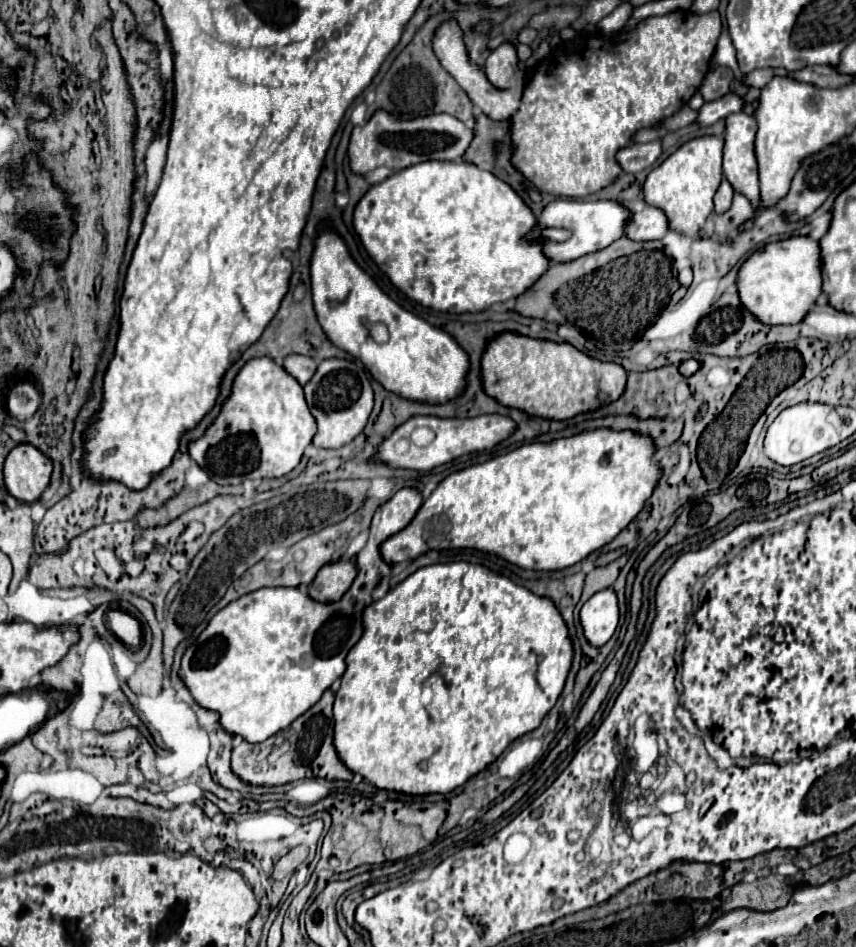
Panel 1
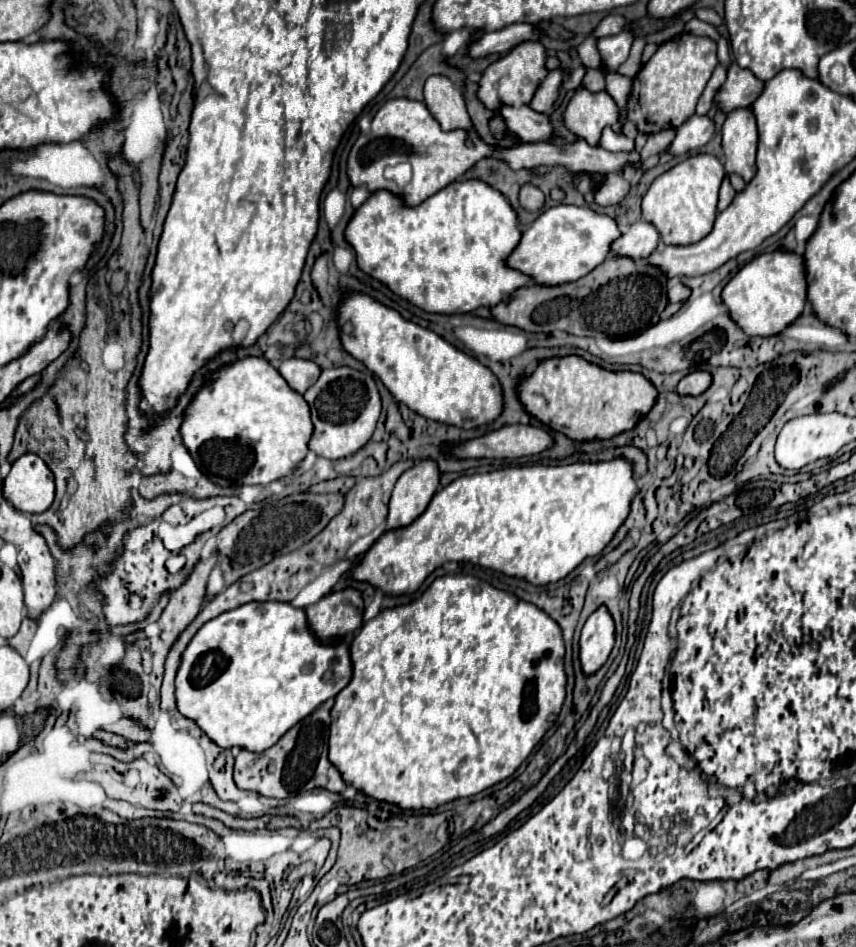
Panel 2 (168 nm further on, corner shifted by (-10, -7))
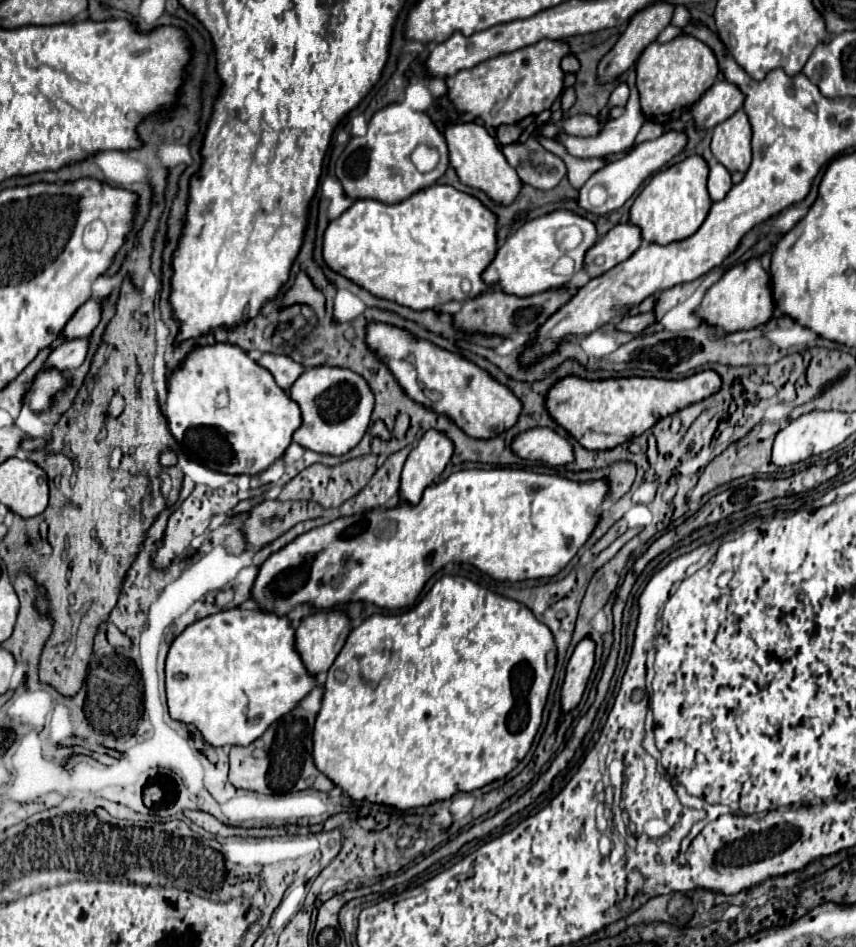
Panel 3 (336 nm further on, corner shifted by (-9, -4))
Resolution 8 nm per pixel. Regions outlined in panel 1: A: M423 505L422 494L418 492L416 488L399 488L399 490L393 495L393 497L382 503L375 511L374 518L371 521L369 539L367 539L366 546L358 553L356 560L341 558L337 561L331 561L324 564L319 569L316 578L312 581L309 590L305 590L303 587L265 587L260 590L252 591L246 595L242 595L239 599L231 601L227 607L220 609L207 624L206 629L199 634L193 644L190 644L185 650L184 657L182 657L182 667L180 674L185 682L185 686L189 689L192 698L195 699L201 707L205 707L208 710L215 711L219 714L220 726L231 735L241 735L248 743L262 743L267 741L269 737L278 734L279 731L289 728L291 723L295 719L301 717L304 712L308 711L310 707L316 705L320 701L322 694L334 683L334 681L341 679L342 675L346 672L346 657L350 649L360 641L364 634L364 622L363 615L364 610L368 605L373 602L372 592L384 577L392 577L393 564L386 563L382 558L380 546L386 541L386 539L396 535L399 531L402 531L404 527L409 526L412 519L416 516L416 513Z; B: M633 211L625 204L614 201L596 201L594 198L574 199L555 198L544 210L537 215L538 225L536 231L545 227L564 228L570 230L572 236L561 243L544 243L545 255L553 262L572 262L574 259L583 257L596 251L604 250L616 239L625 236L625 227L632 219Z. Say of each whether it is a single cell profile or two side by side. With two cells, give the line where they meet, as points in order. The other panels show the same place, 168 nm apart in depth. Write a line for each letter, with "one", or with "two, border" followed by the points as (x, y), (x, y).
A: two, border (356, 560), (356, 575), (350, 586), (337, 600), (321, 602), (313, 598), (308, 591)
B: one

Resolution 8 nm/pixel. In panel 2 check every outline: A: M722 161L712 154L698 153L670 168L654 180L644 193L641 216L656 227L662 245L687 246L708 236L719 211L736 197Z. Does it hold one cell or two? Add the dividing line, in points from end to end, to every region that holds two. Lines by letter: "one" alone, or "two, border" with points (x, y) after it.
A: two, border (726, 174), (722, 178), (718, 190), (716, 206), (719, 210)

